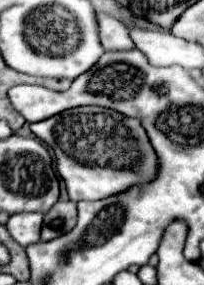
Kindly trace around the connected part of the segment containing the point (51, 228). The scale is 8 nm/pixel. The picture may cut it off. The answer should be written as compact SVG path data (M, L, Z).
M57 201L49 213L45 213L41 239L51 241L55 237L61 237L63 233L69 233L73 225L77 223L77 203L75 201Z

